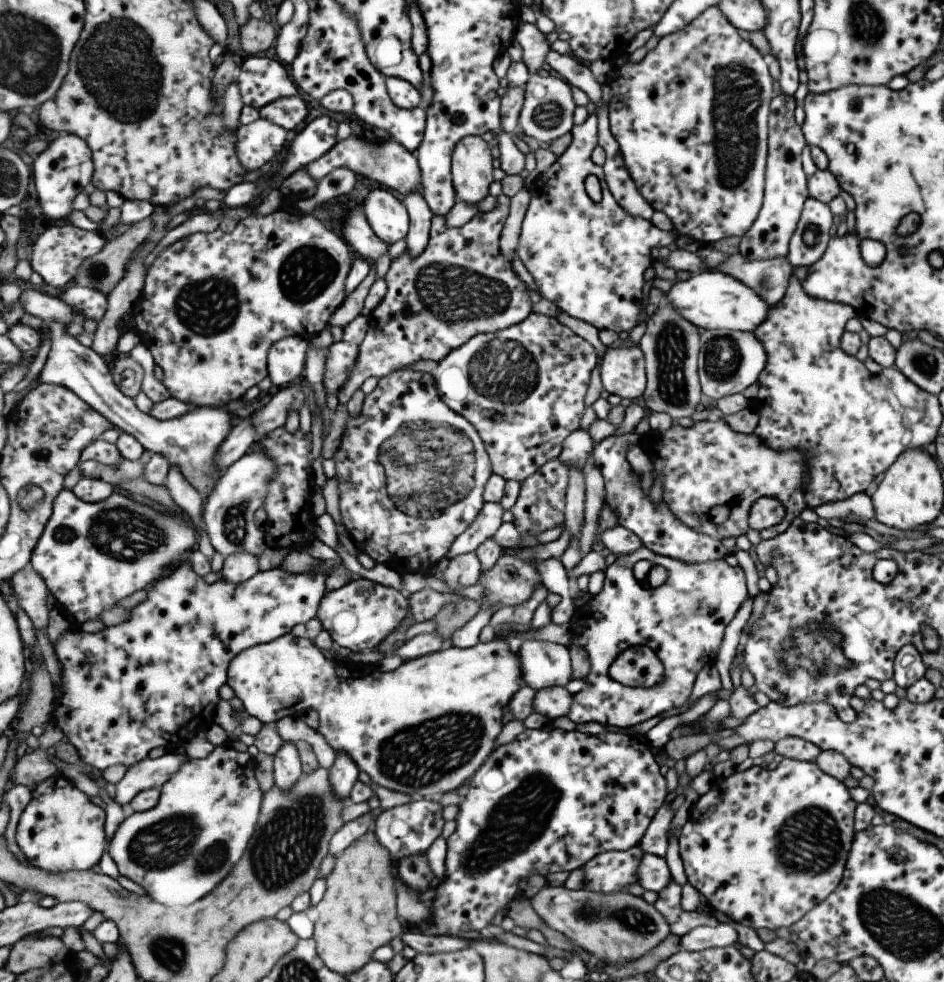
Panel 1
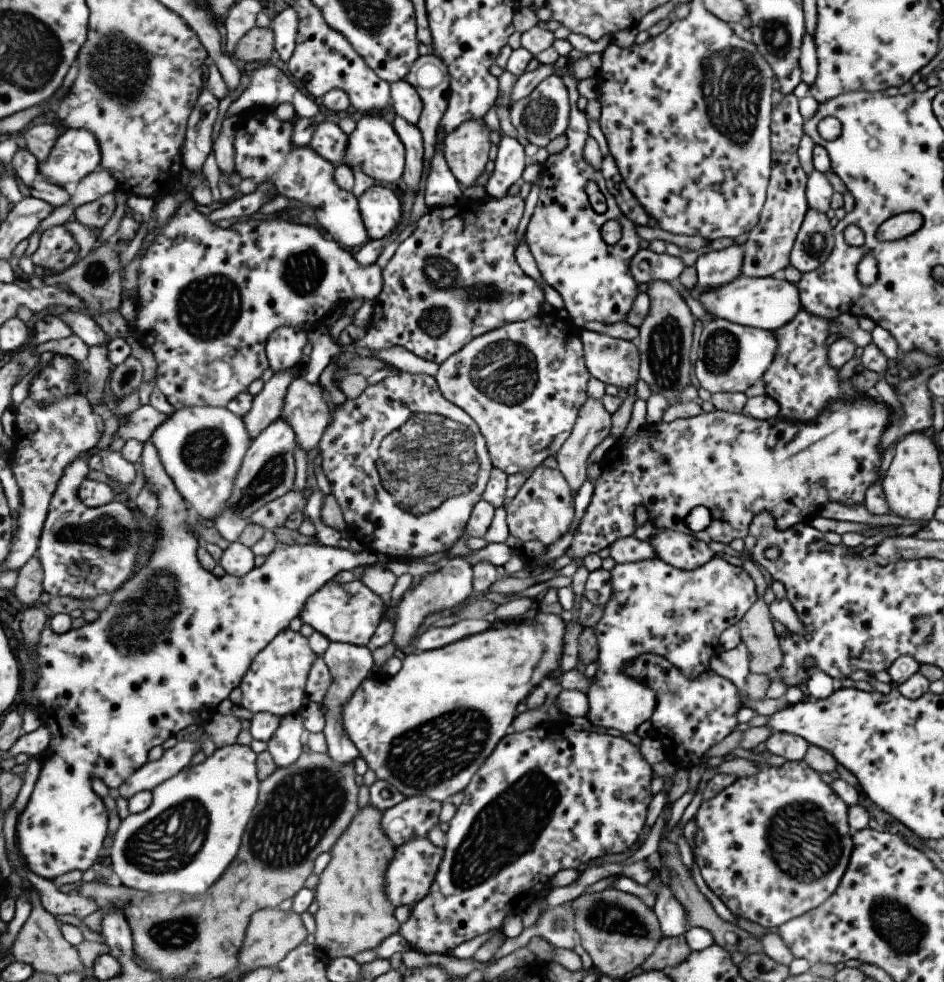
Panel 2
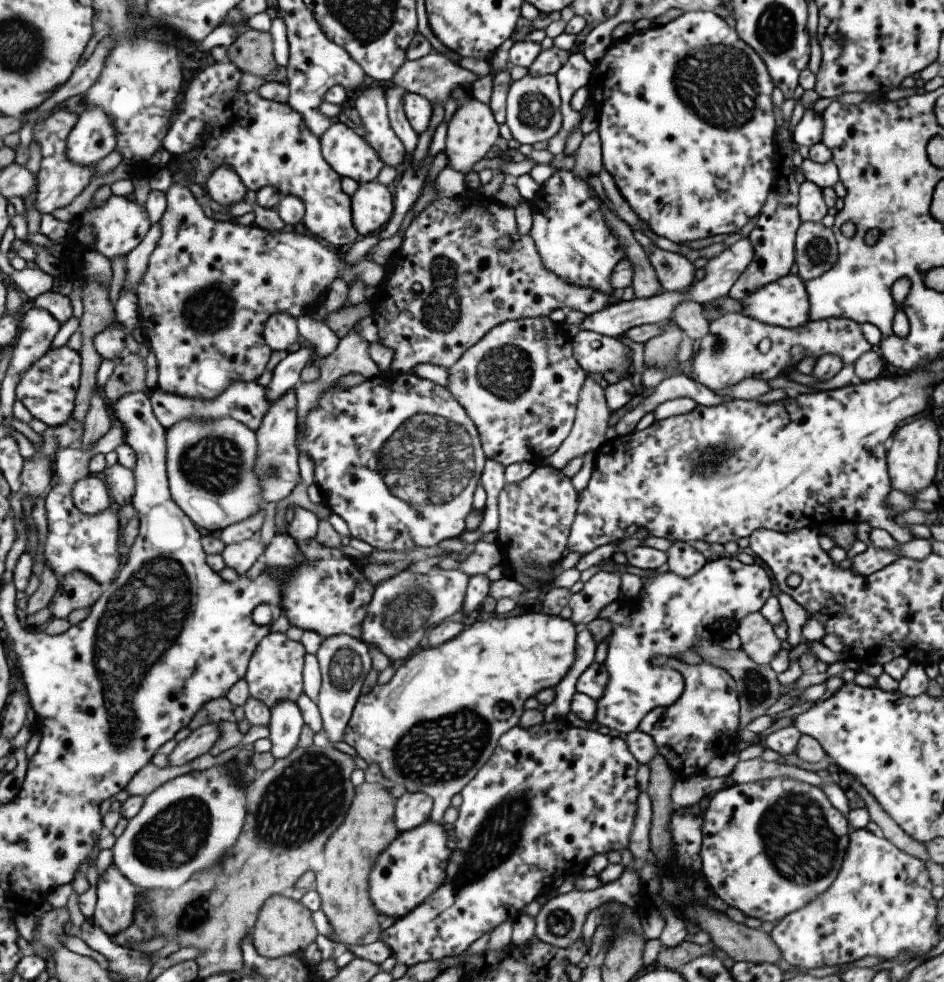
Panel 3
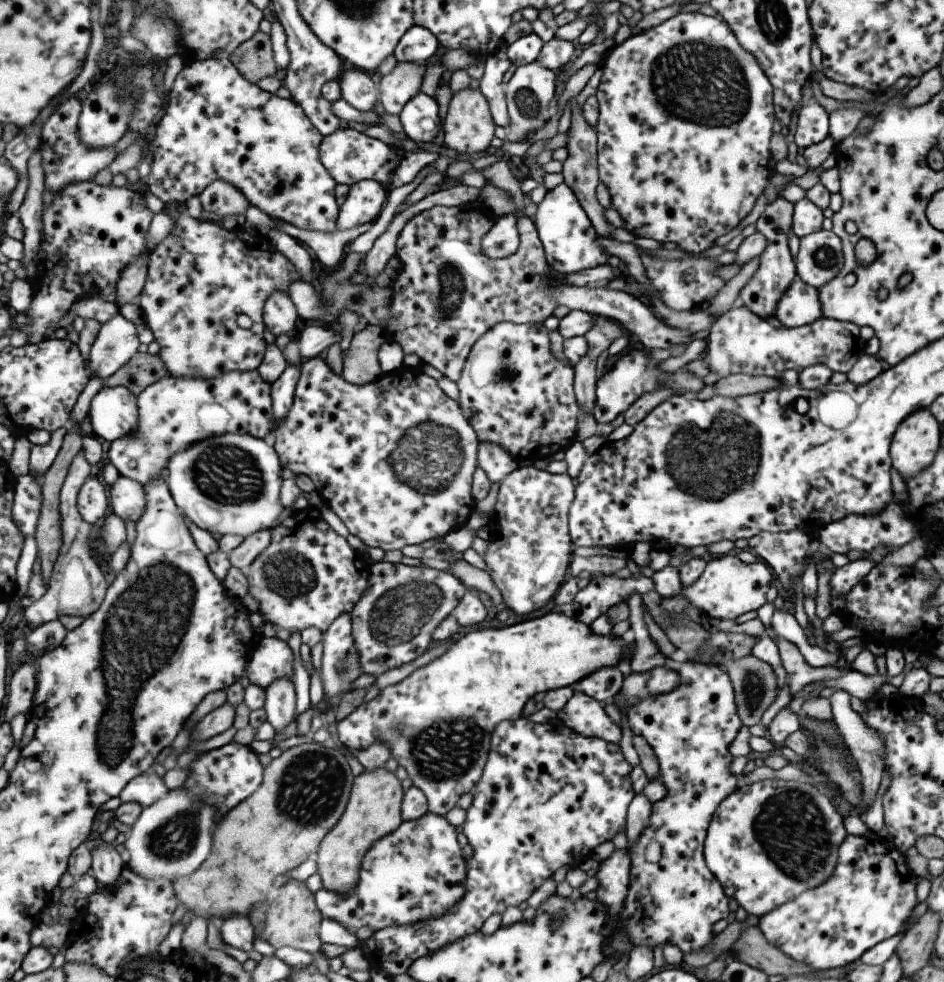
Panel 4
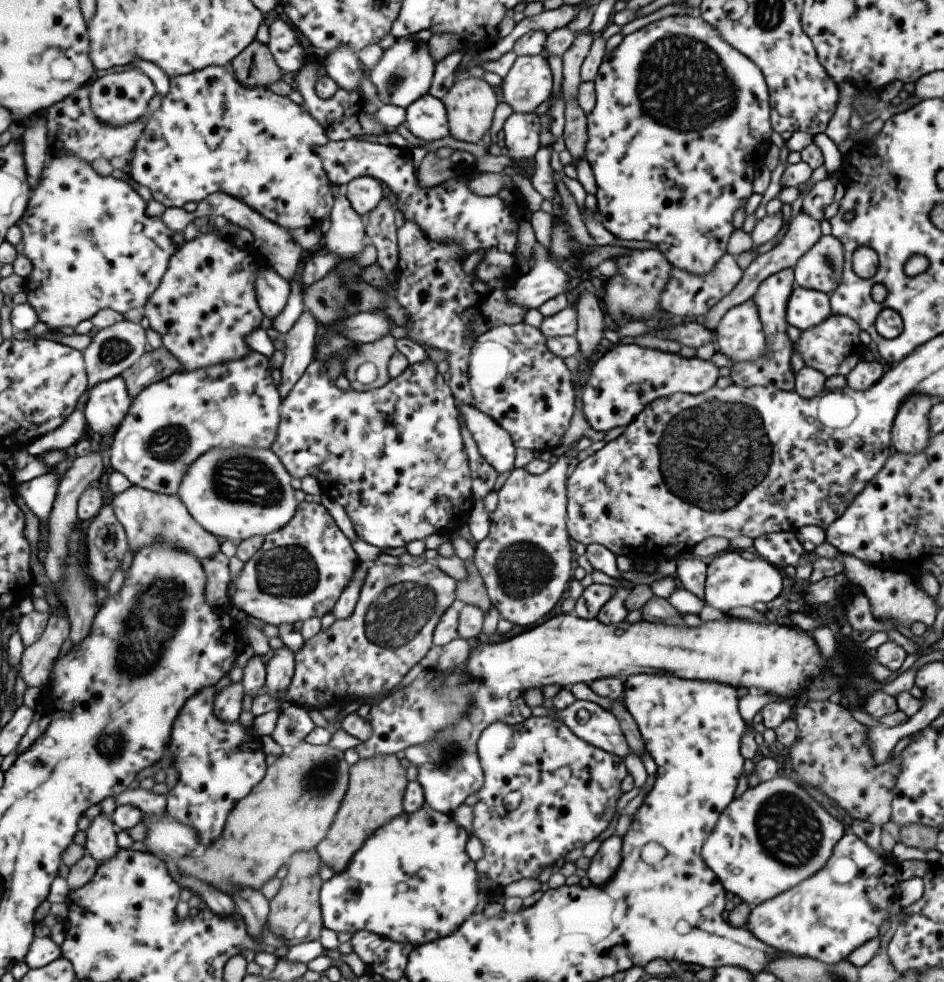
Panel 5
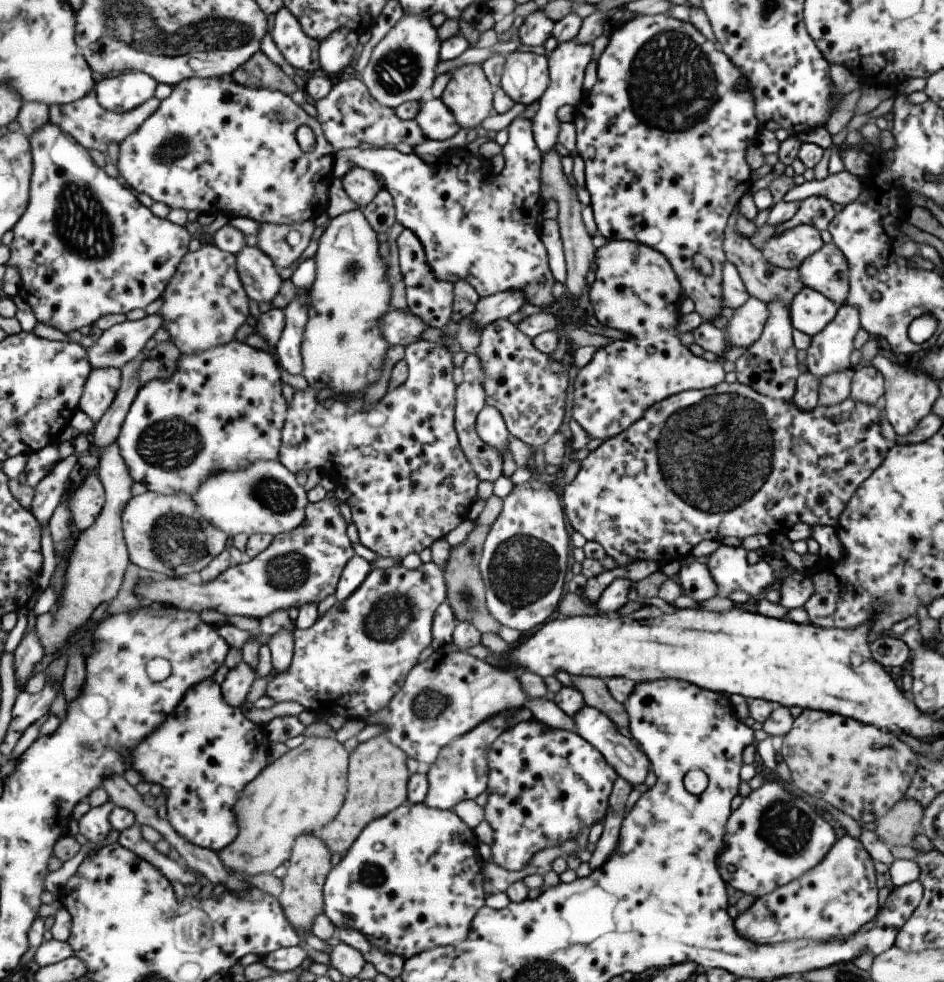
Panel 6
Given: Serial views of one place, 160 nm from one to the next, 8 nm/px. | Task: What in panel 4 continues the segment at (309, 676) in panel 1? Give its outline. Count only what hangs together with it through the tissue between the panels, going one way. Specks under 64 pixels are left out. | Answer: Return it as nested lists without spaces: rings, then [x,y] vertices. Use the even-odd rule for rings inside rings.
[[[552,611],[539,618],[531,618],[505,628],[477,629],[468,632],[441,652],[439,658],[419,666],[401,682],[383,688],[369,702],[363,702],[353,714],[337,723],[339,742],[349,749],[367,750],[375,742],[391,746],[391,754],[427,800],[427,811],[445,815],[462,794],[469,793],[481,776],[487,760],[491,732],[503,721],[521,717],[523,706],[535,694],[569,687],[591,672],[605,666],[617,666],[623,658],[631,659],[633,645],[612,635],[593,634],[587,625]],[[260,637],[247,666],[250,683],[267,690],[279,678],[295,680],[293,658],[295,654],[286,641]]]

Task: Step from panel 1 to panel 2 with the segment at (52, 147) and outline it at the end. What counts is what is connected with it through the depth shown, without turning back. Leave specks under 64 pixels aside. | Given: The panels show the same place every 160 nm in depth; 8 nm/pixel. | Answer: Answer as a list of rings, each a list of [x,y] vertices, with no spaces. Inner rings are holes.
[[[69,129],[55,143],[49,158],[45,163],[40,162],[40,174],[48,181],[63,187],[67,182],[78,182],[89,177],[102,166],[102,146],[94,132],[89,129]]]

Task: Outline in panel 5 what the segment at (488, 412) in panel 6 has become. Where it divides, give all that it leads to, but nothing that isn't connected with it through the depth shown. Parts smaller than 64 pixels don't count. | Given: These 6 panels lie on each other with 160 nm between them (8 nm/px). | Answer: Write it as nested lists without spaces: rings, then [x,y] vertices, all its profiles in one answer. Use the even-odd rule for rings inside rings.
[[[457,403],[459,414],[475,444],[478,453],[498,474],[514,468],[514,446],[511,437],[488,414],[471,405]]]

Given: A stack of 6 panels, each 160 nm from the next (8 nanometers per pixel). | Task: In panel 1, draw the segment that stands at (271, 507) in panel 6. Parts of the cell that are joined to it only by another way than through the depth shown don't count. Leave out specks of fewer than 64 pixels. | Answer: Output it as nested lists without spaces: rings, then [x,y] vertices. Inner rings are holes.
[[[61,320],[48,322],[51,349],[48,359],[42,369],[39,381],[43,384],[62,385],[73,390],[80,398],[89,403],[94,410],[110,419],[120,430],[135,436],[147,451],[153,454],[163,454],[171,466],[179,466],[181,474],[193,484],[205,499],[218,486],[221,470],[215,462],[215,456],[223,442],[229,438],[231,430],[238,421],[238,416],[231,414],[223,407],[195,407],[181,418],[161,421],[152,415],[145,414],[138,408],[135,399],[124,394],[115,383],[114,372],[101,354],[97,354],[92,347],[85,347],[78,337],[68,334],[69,324]]]

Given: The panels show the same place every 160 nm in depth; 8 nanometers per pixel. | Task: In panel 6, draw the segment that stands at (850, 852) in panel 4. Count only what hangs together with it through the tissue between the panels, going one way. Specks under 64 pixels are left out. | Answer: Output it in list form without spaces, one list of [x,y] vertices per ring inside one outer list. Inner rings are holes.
[[[844,835],[834,842],[823,860],[806,870],[799,878],[781,885],[769,894],[756,898],[753,904],[733,919],[735,932],[748,941],[763,945],[782,943],[806,938],[812,941],[830,941],[846,939],[859,927],[865,926],[876,915],[879,908],[879,895],[876,883],[877,875],[872,858],[863,845],[853,836]]]

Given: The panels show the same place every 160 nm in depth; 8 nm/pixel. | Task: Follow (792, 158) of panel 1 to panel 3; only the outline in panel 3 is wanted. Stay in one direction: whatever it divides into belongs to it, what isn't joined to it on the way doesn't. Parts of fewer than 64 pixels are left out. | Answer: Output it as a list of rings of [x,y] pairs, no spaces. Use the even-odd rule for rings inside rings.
[[[788,123],[782,124],[774,135],[774,153],[777,156],[773,156],[775,160],[771,160],[772,185],[766,194],[760,213],[757,215],[755,226],[747,234],[747,238],[753,247],[753,258],[729,289],[727,296],[733,298],[733,300],[742,301],[759,287],[775,282],[778,278],[789,274],[788,272],[793,266],[794,238],[800,224],[796,207],[800,181],[794,174],[795,168],[793,168],[790,160],[790,154],[792,149],[795,148],[795,144],[787,128]]]

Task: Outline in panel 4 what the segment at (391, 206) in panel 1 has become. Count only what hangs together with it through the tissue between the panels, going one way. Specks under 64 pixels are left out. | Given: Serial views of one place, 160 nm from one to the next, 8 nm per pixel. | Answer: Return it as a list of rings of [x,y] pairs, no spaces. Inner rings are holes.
[[[363,180],[354,186],[341,207],[339,231],[361,228],[379,220],[387,203],[386,185],[377,180]]]

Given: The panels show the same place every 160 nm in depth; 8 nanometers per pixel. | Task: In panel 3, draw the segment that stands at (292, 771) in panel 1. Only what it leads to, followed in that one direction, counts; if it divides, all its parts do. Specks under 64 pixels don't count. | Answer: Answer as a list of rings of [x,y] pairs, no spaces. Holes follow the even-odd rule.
[[[285,699],[273,705],[269,726],[270,752],[275,759],[282,759],[290,755],[299,744],[301,728],[305,726],[303,713],[299,705],[292,700]]]

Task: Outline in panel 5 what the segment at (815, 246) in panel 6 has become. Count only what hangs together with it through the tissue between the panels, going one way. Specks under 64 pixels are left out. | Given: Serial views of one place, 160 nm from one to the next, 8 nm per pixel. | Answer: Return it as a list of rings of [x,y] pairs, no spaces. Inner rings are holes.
[[[799,212],[795,218],[791,220],[782,239],[770,250],[767,250],[767,252],[753,258],[749,265],[742,270],[742,277],[733,287],[733,290],[731,290],[727,296],[724,296],[715,307],[708,310],[707,314],[704,316],[705,324],[703,324],[703,326],[713,332],[713,329],[716,327],[721,316],[723,316],[723,314],[725,314],[731,307],[741,304],[745,299],[752,298],[757,290],[758,284],[762,280],[765,280],[769,275],[775,274],[780,270],[792,269],[798,261],[798,258],[802,254],[805,254],[805,252],[819,240],[819,237],[821,236],[819,232],[819,223],[819,221],[807,216],[805,213]]]

